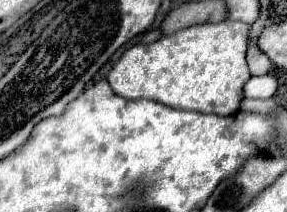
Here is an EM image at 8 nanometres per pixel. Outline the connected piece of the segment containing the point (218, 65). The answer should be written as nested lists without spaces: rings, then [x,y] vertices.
[[[241,21],[191,25],[155,43],[129,47],[111,67],[107,81],[125,99],[153,99],[173,109],[233,115],[239,111],[241,89],[251,77],[245,61],[247,35],[249,25]]]

